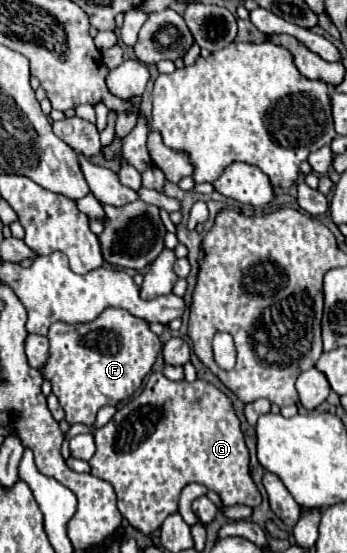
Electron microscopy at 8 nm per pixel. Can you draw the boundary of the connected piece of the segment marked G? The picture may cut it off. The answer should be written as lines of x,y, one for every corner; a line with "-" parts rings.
152,373
142,393
120,411
116,411
112,421
108,421
106,427
94,433
94,439
96,453
88,461
92,467
90,473
114,487
118,495
120,515
142,535
152,535
160,529
166,517
178,511
178,495
190,483
200,483
216,491
226,507
256,507
262,501
256,485
250,479
250,457
232,403
220,389
216,389
208,381
170,381
162,373

